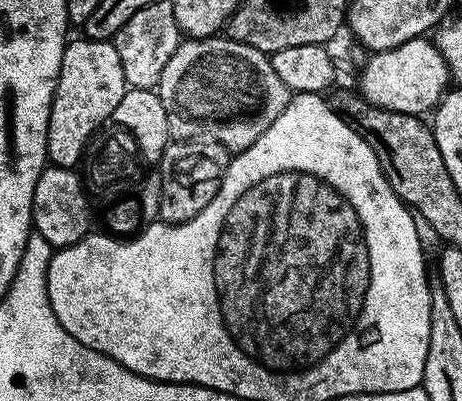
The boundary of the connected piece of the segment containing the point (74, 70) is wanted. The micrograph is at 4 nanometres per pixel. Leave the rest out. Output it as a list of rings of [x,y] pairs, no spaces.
[[[79,36],[75,42],[74,39],[67,41],[66,51],[60,64],[60,76],[56,84],[52,108],[48,116],[47,159],[56,166],[77,167],[86,152],[86,143],[105,127],[102,126],[105,122],[109,123],[113,119],[116,104],[120,104],[120,100],[124,100],[127,89],[124,68],[120,68],[120,56],[116,56],[113,41],[85,36]]]

